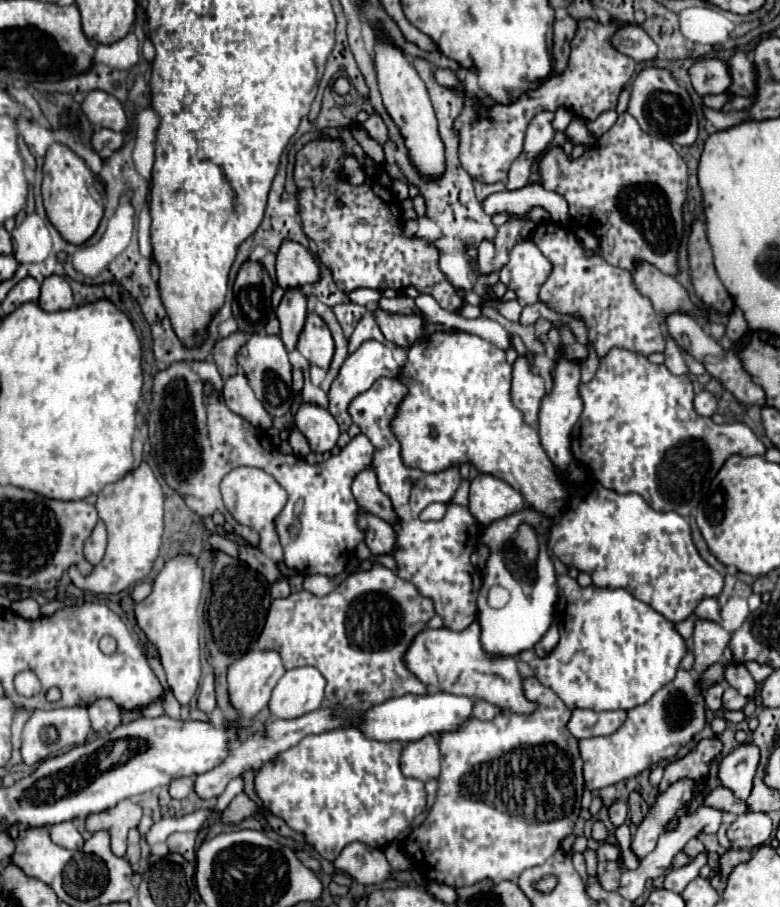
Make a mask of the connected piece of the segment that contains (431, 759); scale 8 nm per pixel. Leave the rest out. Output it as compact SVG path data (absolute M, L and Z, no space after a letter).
M424 736L418 742L408 742L402 750L402 772L408 778L428 782L440 774L440 748L434 736Z

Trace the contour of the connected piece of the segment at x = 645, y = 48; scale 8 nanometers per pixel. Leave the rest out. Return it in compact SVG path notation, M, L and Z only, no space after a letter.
M638 26L620 28L614 34L612 44L614 44L616 50L620 50L622 54L634 58L636 62L650 62L650 60L654 60L658 56L658 46Z

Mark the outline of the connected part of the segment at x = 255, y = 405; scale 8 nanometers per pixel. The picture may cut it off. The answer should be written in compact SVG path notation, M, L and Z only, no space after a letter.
M238 372L224 382L224 400L234 414L246 418L256 428L260 430L272 428L272 418L264 410L262 402L254 396L244 372Z

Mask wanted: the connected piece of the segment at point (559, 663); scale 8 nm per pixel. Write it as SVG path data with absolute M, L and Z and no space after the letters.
M554 558L554 566L558 572L560 598L558 612L554 620L560 628L558 646L544 658L538 658L530 650L522 652L520 658L530 662L532 674L540 680L540 684L548 686L556 696L570 708L588 708L588 710L630 710L648 702L660 688L664 688L676 674L680 660L688 652L686 642L676 634L674 624L668 622L662 614L654 612L648 604L636 600L626 590L608 590L598 586L580 588L576 580L568 578L568 568Z

